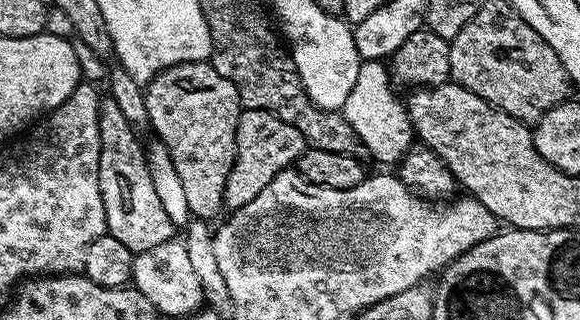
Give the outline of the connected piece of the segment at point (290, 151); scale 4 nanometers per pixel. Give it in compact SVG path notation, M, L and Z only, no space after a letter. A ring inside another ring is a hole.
M241 110L236 126L236 160L226 181L224 207L233 212L246 205L246 201L254 201L254 197L281 171L289 170L305 150L302 133L298 133L292 123L282 121L270 111Z

